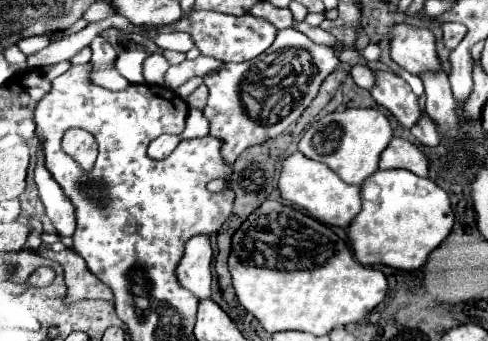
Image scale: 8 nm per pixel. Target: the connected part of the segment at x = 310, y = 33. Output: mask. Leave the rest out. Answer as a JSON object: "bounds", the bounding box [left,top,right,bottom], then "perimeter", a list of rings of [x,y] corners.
{"bounds":[293,21,331,47],"perimeter":[[[295,21],[293,27],[297,31],[301,31],[301,33],[305,33],[307,37],[311,37],[315,43],[321,43],[321,45],[327,45],[327,47],[331,45],[331,35],[327,31],[323,31],[321,27],[313,27],[313,25],[305,23],[305,21]]]}

